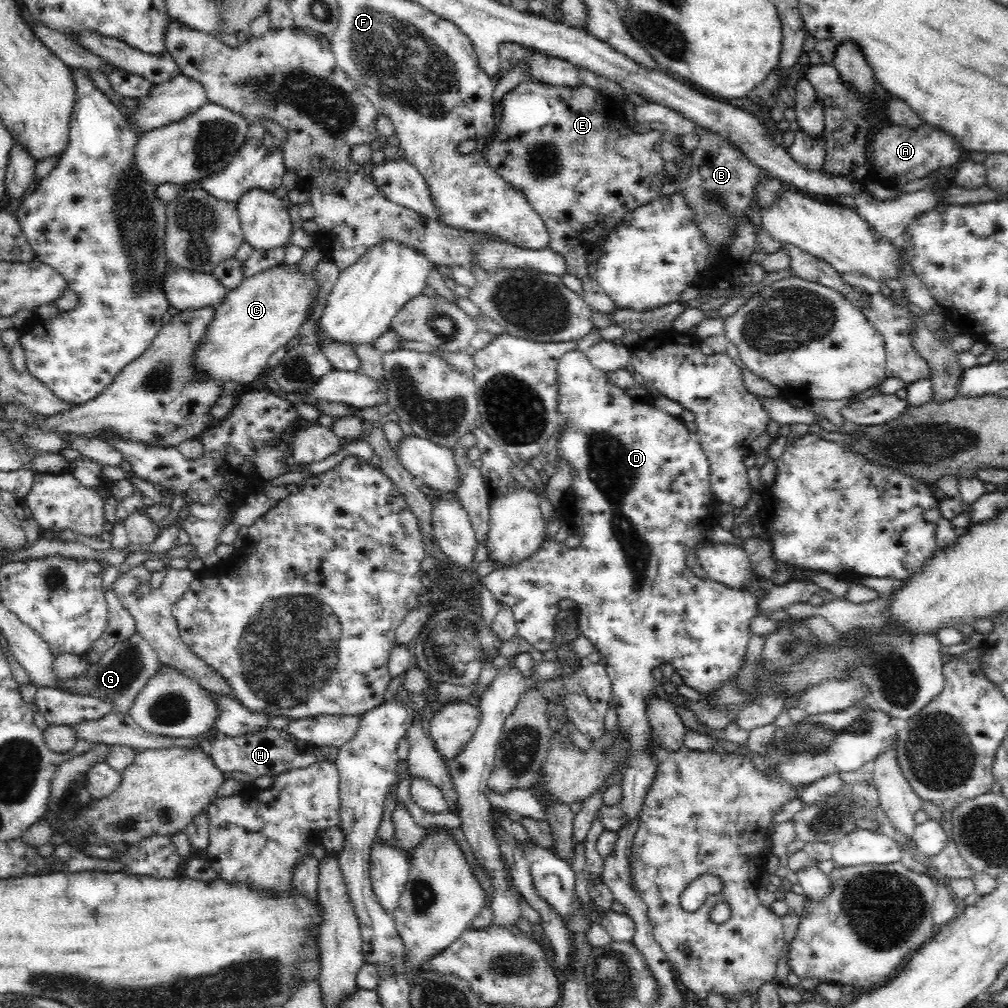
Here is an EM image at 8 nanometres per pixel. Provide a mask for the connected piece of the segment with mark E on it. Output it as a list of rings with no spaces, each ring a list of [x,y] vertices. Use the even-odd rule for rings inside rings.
[[[542,82],[518,84],[500,102],[502,118],[495,132],[486,140],[483,157],[488,165],[511,187],[521,192],[542,217],[549,233],[549,247],[566,259],[568,274],[583,280],[584,301],[591,311],[613,313],[616,307],[596,279],[586,276],[586,256],[611,233],[635,208],[660,195],[665,179],[664,160],[660,154],[659,131],[634,132],[623,118],[622,108],[611,96],[584,83],[576,87],[555,87]]]

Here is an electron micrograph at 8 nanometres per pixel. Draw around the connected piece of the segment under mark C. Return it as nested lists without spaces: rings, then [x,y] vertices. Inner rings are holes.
[[[292,266],[266,269],[262,274],[242,279],[236,288],[227,290],[222,304],[216,306],[202,344],[194,350],[194,367],[223,383],[244,385],[256,380],[267,368],[270,355],[286,345],[304,323],[310,294],[316,296],[313,278],[302,280]]]

